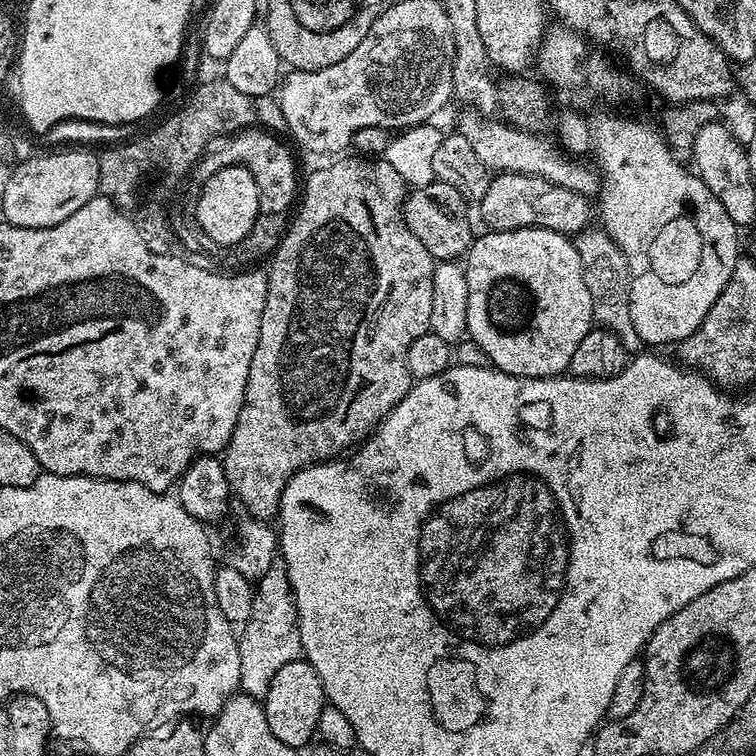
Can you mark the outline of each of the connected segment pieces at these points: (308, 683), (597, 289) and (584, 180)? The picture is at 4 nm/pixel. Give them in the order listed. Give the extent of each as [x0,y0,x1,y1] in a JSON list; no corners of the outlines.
[[262,658,326,750],[574,229,644,355],[458,110,602,198]]

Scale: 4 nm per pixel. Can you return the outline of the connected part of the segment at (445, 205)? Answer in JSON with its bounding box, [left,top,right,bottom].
[404,179,474,262]

